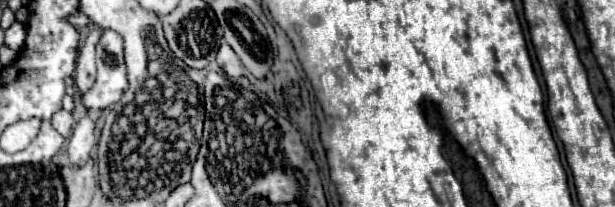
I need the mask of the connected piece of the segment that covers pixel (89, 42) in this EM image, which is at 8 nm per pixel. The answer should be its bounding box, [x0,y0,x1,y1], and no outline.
[74,30,102,94]

